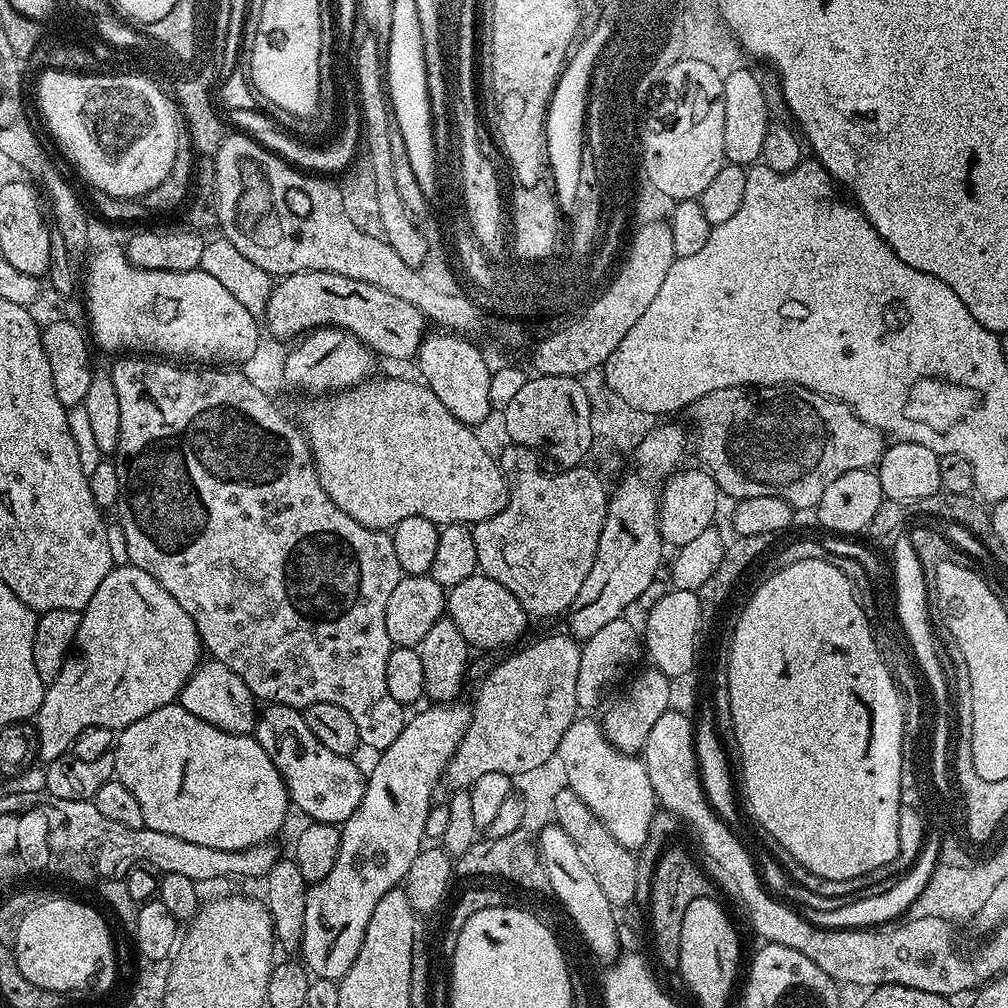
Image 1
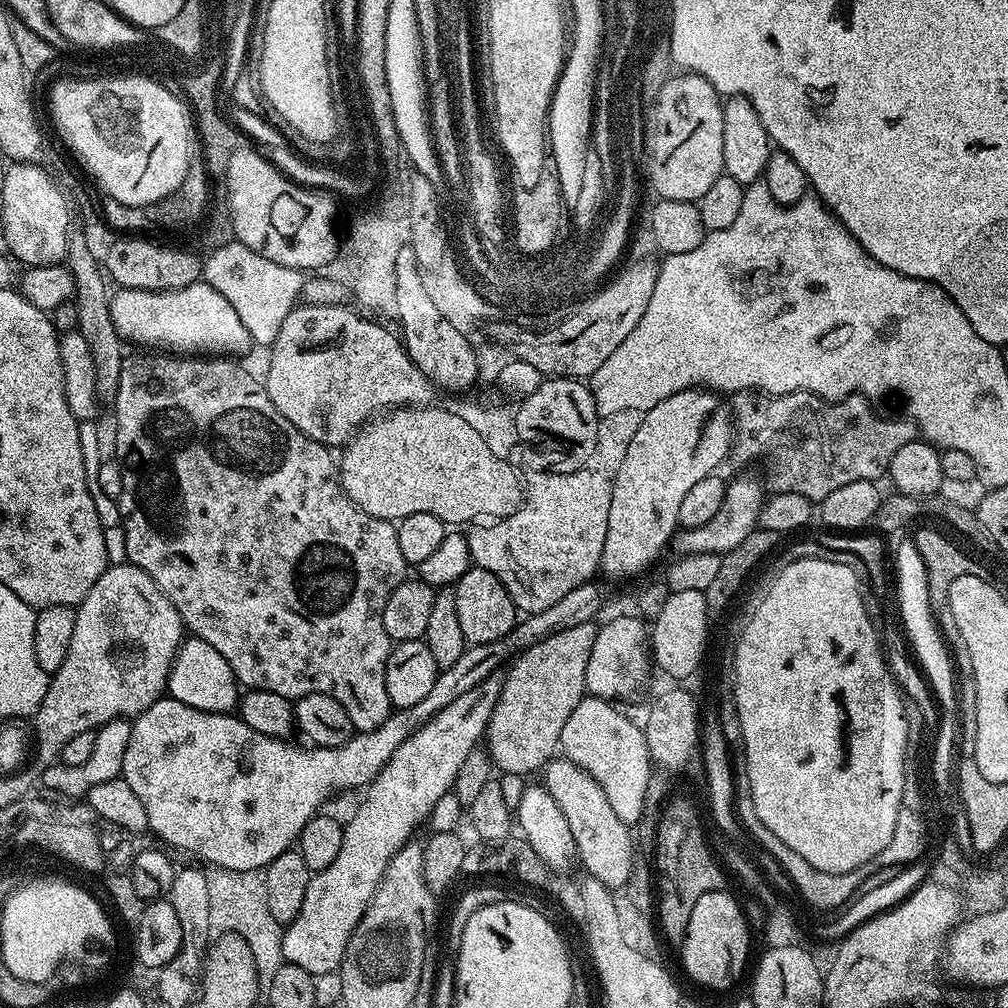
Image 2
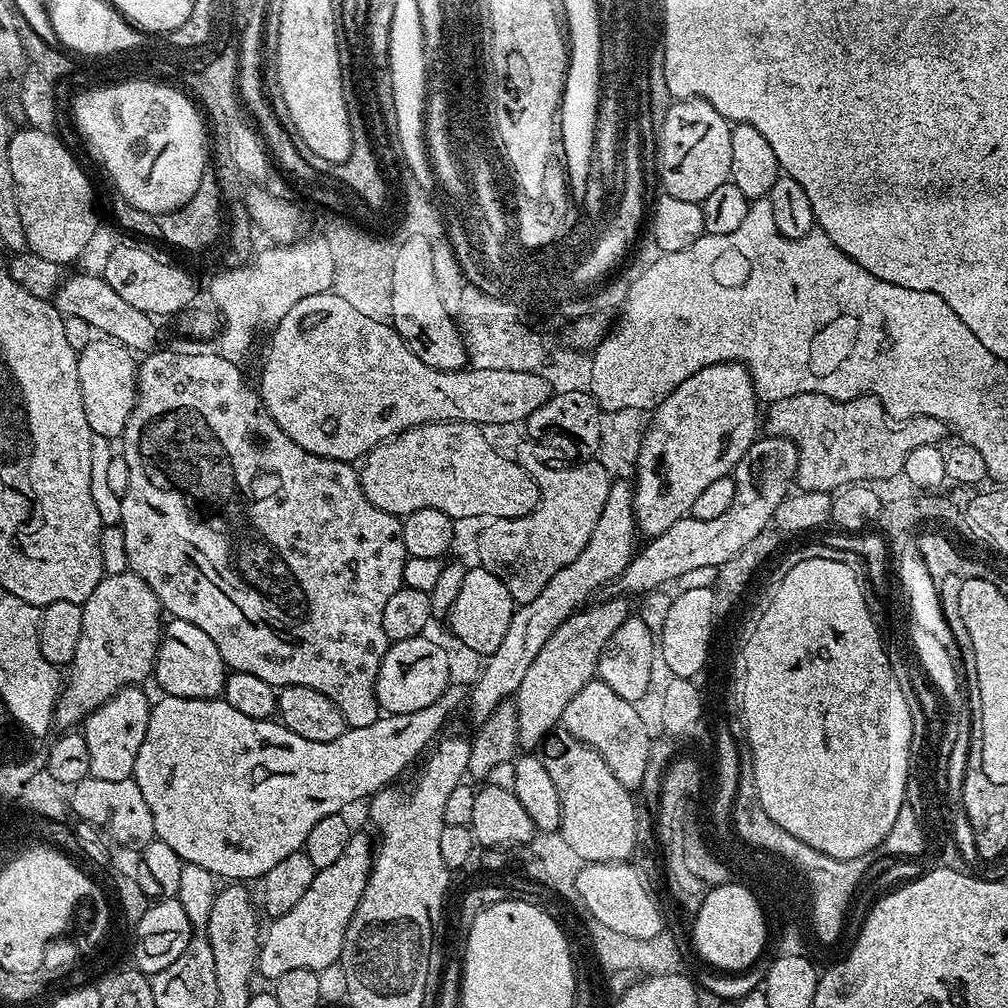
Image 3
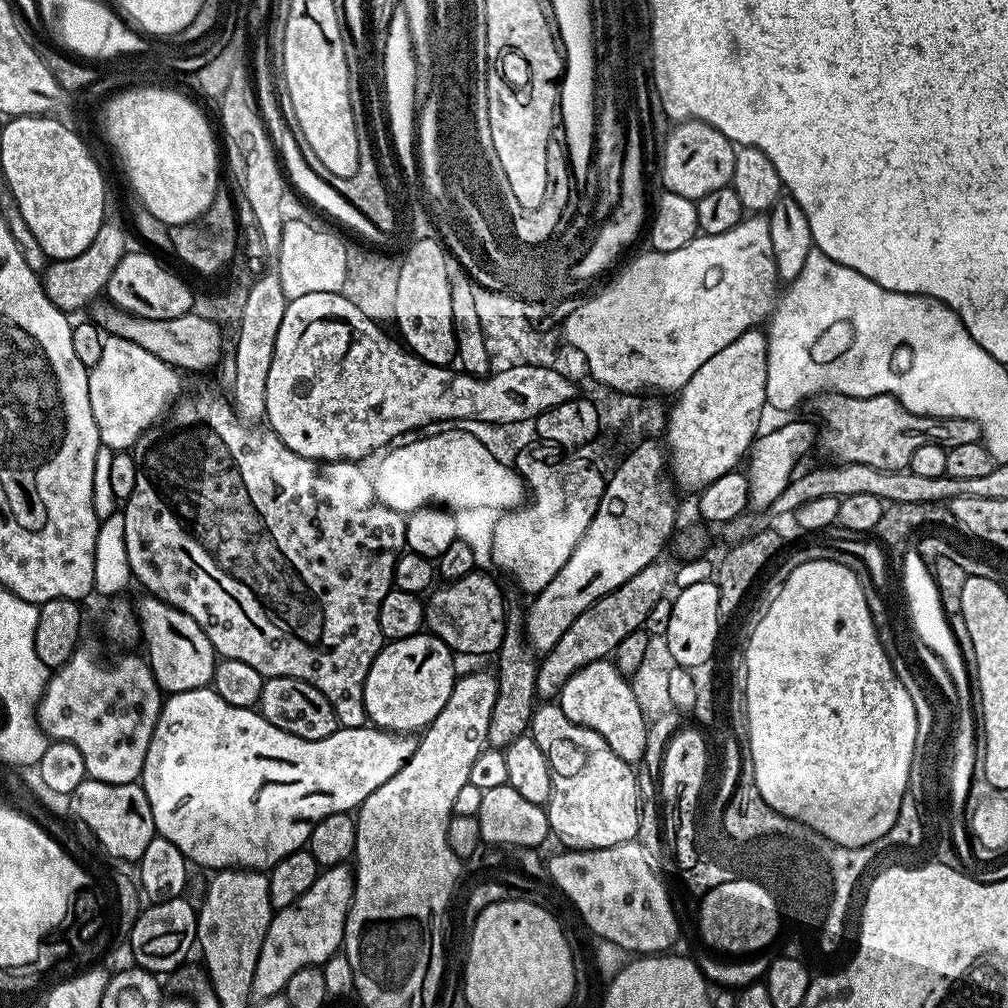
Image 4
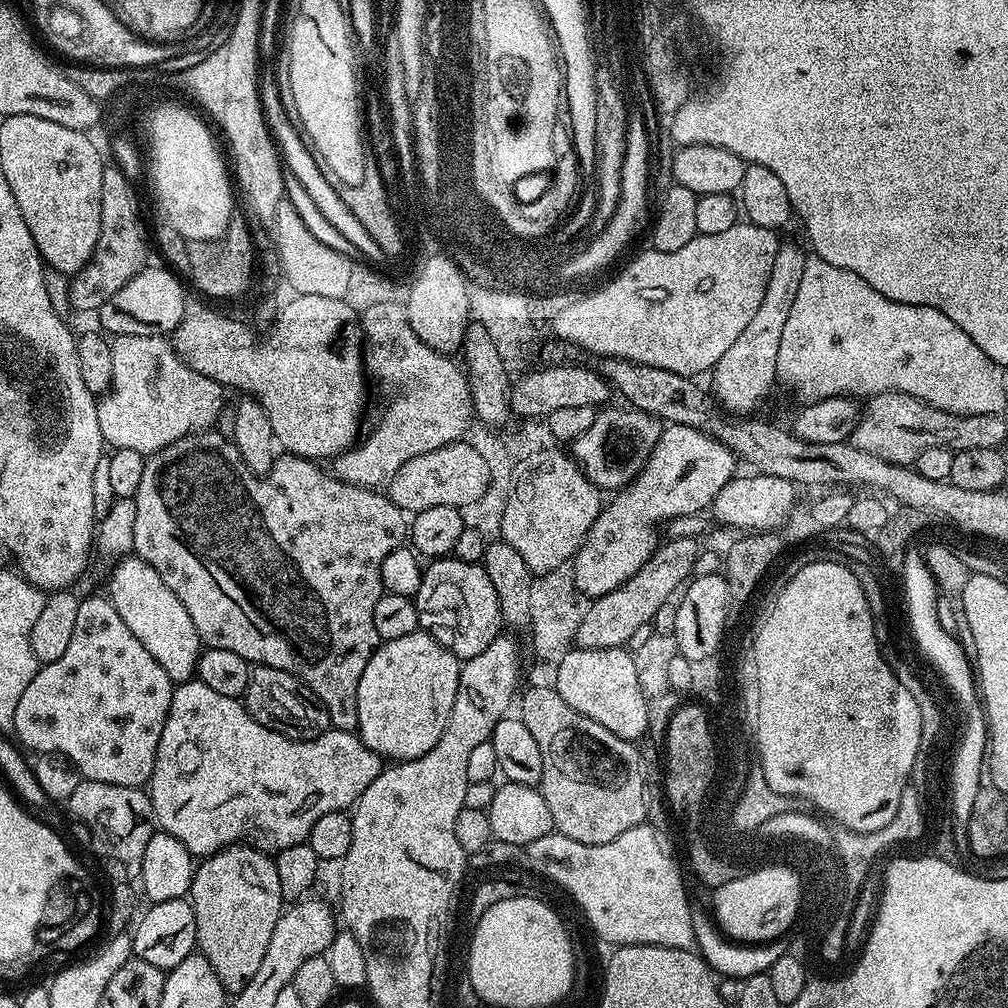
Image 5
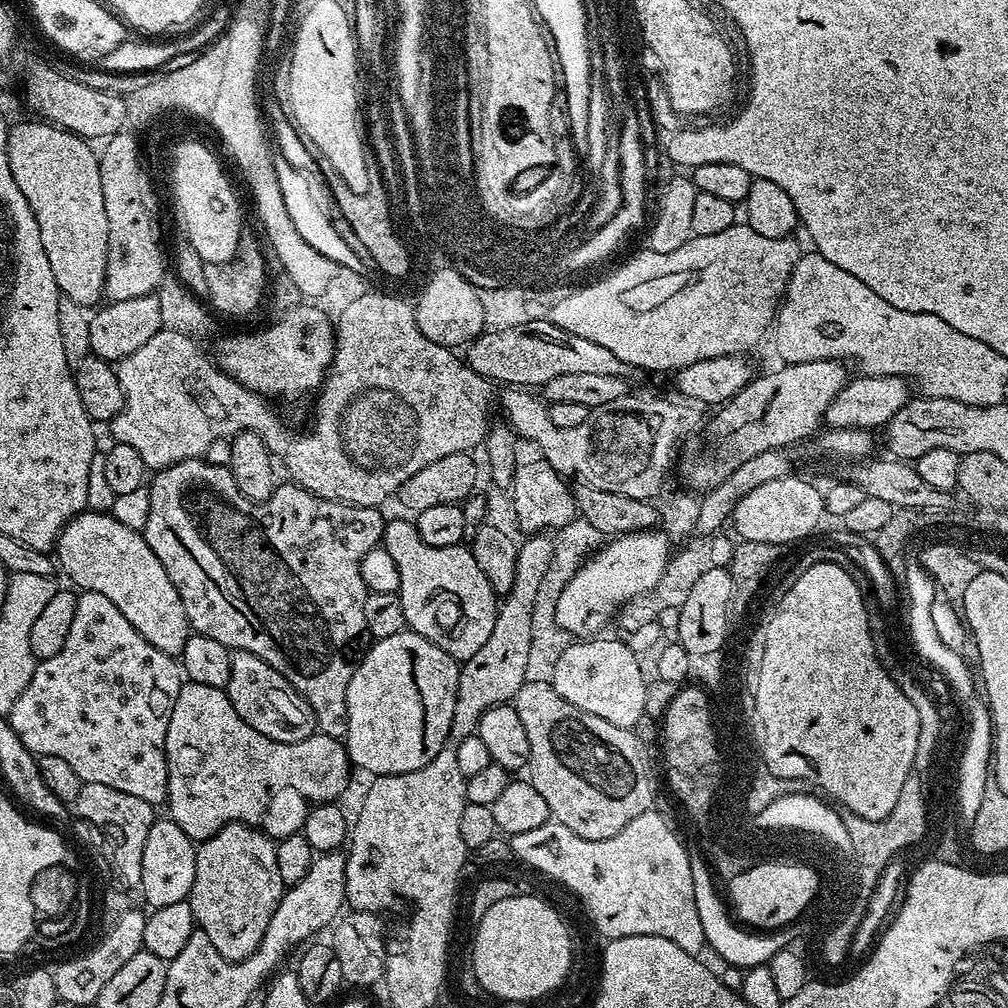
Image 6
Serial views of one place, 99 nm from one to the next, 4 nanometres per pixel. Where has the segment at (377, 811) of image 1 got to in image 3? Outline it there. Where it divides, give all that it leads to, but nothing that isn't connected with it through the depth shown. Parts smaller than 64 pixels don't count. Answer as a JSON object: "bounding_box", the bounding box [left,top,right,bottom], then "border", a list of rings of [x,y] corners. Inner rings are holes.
{"bounding_box":[258,479,638,982],"border":[[[613,479],[606,506],[602,506],[602,515],[598,517],[598,526],[594,526],[594,534],[590,534],[590,542],[586,542],[582,554],[578,554],[578,558],[574,558],[570,566],[558,570],[558,574],[554,574],[554,578],[550,578],[550,582],[542,586],[538,598],[519,605],[513,611],[502,643],[498,645],[496,652],[487,657],[485,664],[488,665],[481,670],[472,692],[470,688],[467,693],[466,708],[468,704],[473,725],[485,722],[500,703],[515,694],[518,686],[522,686],[522,677],[526,675],[526,670],[530,670],[530,662],[534,662],[534,658],[538,658],[538,650],[546,646],[546,638],[550,638],[550,634],[554,634],[554,630],[562,626],[566,618],[570,618],[591,601],[592,592],[599,593],[605,584],[619,578],[622,570],[626,570],[626,566],[636,555],[638,529],[636,515],[632,509],[633,485],[624,480],[626,479]],[[360,830],[353,831],[350,842],[346,842],[346,850],[342,850],[341,856],[331,866],[319,869],[314,882],[306,886],[306,894],[286,914],[275,917],[272,924],[267,925],[260,942],[260,955],[258,957],[259,975],[264,975],[268,982],[275,982],[286,970],[298,970],[299,968],[312,968],[320,972],[326,966],[337,963],[340,959],[340,951],[346,938],[346,930],[352,921],[354,910],[358,910],[358,902],[366,890],[368,875],[372,869],[374,855],[373,841],[368,841],[368,836]]]}

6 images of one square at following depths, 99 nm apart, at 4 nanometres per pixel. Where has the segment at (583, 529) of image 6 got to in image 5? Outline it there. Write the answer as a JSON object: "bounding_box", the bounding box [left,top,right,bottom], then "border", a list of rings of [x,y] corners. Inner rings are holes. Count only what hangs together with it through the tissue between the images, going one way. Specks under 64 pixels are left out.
{"bounding_box":[528,569,591,689],"border":[[[556,569],[533,577],[530,586],[530,626],[528,634],[532,636],[532,650],[541,666],[530,670],[529,685],[538,689],[555,688],[558,678],[557,666],[573,645],[578,626],[586,618],[591,601],[576,591],[572,573],[567,569]]]}

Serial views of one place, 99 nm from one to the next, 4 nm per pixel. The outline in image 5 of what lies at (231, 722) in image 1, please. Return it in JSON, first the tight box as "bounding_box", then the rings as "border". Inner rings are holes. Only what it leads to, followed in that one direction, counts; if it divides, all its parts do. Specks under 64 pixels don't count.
{"bounding_box":[106,554,202,682],"border":[[[135,554],[125,555],[117,559],[115,564],[116,569],[108,580],[106,595],[111,600],[114,610],[118,610],[122,622],[126,622],[130,634],[134,634],[134,638],[138,638],[138,642],[146,646],[146,651],[154,657],[154,662],[158,662],[158,666],[166,670],[166,674],[173,682],[193,679],[196,676],[196,663],[200,661],[202,641],[196,632],[194,622],[190,622],[190,614],[186,614],[186,606],[178,602],[178,594],[174,594],[174,590],[170,590],[170,586],[166,586],[162,578],[158,578],[158,572],[152,566],[145,560],[138,559]]]}

